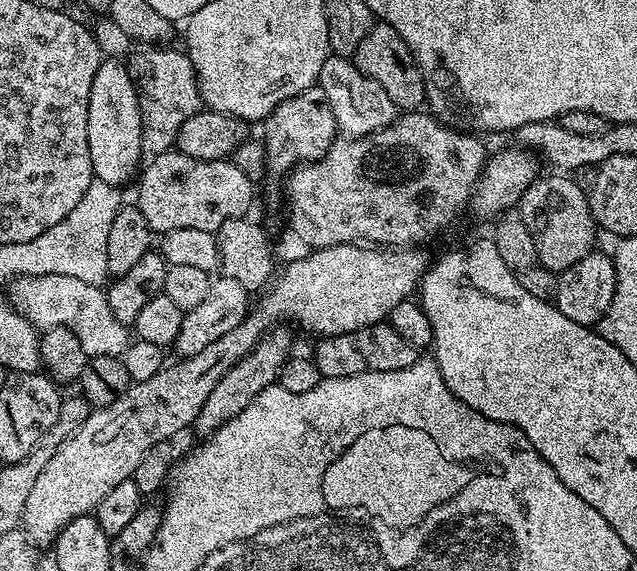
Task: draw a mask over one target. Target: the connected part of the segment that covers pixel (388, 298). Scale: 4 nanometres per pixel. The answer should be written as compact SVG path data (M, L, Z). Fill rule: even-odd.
M365 244L333 245L327 249L307 252L307 257L296 258L283 273L281 270L277 274L273 284L257 298L258 306L255 309L253 306L247 312L240 327L232 327L232 331L220 335L216 343L208 343L204 351L175 360L175 365L167 364L159 373L152 375L152 379L133 382L130 390L120 395L116 403L103 409L94 409L90 418L71 437L64 439L60 447L56 447L56 455L48 459L44 471L40 471L40 476L32 486L28 503L24 503L21 528L26 536L34 542L35 546L50 547L60 535L62 528L72 523L72 519L93 514L98 508L100 499L104 499L104 495L108 495L112 487L117 487L120 483L133 478L136 467L140 467L140 459L144 459L149 449L156 447L156 443L174 439L181 429L189 430L193 426L196 415L200 415L204 407L204 399L208 399L208 395L212 392L212 387L216 387L222 376L228 375L230 368L240 363L240 359L244 359L244 355L248 355L248 351L252 351L258 340L275 325L295 321L300 328L315 333L315 338L321 339L344 335L348 331L360 331L360 327L385 322L390 316L392 307L396 307L396 303L401 301L411 300L421 286L422 277L428 268L428 260L426 261L422 252L423 250L418 247L393 249L367 247Z

